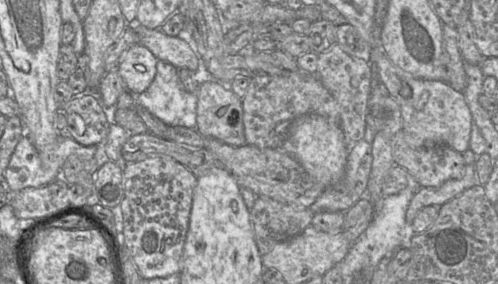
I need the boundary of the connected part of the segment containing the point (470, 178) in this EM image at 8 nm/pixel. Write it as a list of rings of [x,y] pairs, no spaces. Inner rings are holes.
[[[466,165],[460,178],[450,179],[439,187],[420,187],[415,192],[407,209],[406,223],[411,226],[422,208],[426,206],[440,207],[476,184],[478,183],[475,165]]]

